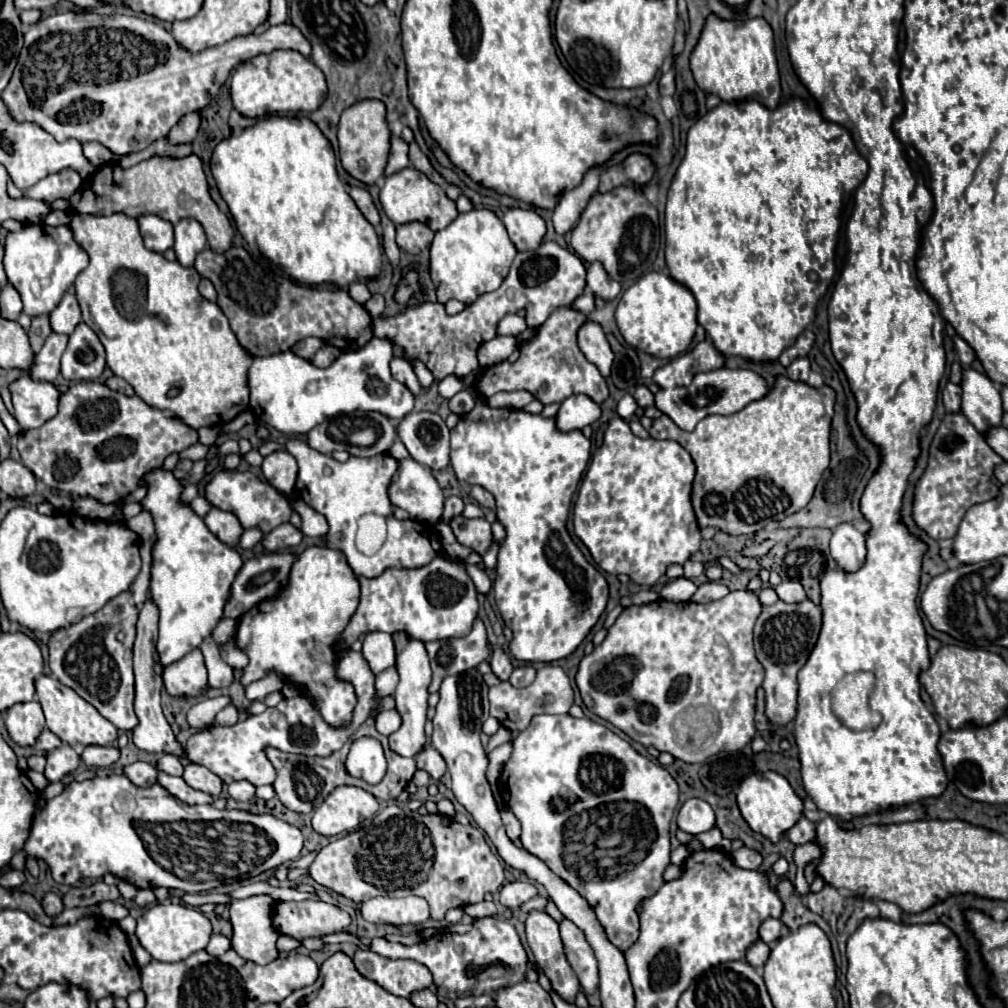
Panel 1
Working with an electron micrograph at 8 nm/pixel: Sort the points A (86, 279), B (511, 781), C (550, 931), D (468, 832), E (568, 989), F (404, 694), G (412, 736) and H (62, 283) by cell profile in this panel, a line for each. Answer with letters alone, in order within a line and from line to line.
A
B
C E
D
F G
H

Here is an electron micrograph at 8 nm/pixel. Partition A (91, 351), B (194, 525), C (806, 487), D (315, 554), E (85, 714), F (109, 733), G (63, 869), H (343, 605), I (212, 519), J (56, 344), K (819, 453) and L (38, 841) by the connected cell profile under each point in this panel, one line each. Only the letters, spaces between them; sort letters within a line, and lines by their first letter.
A
B
C K
D H
E F
G L
I
J

